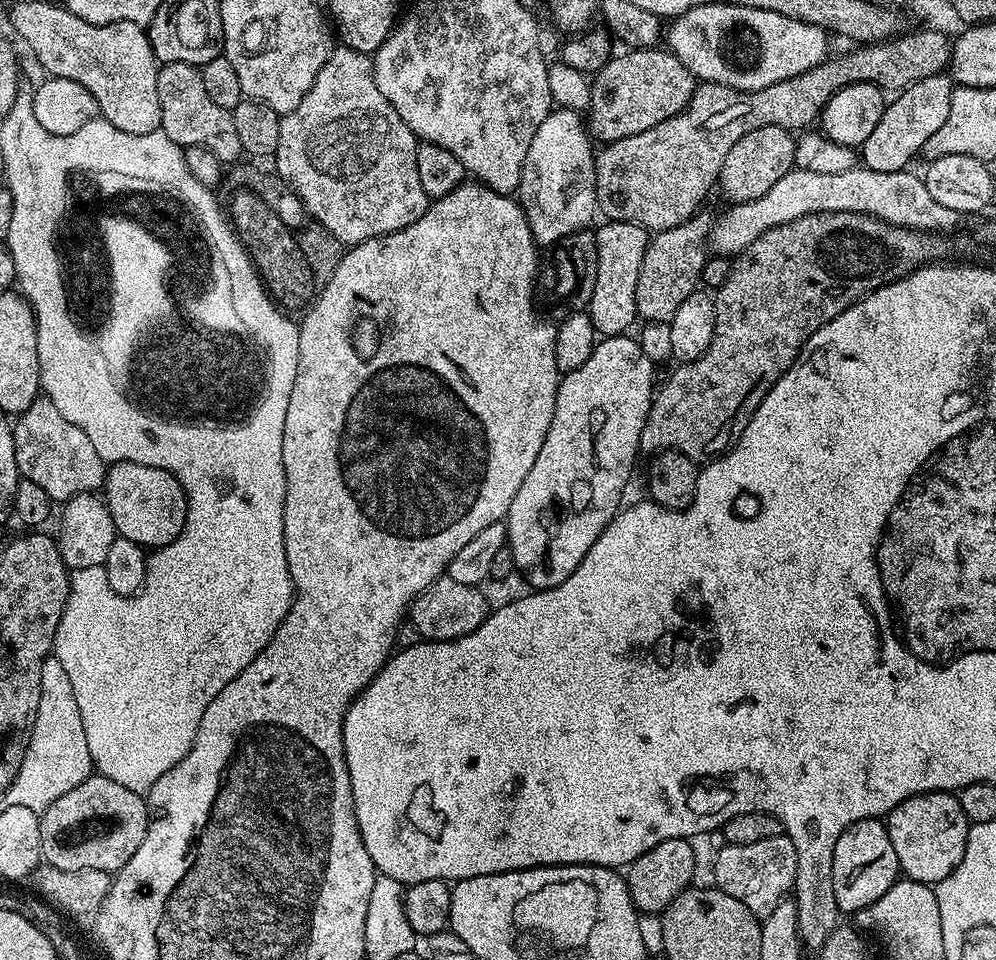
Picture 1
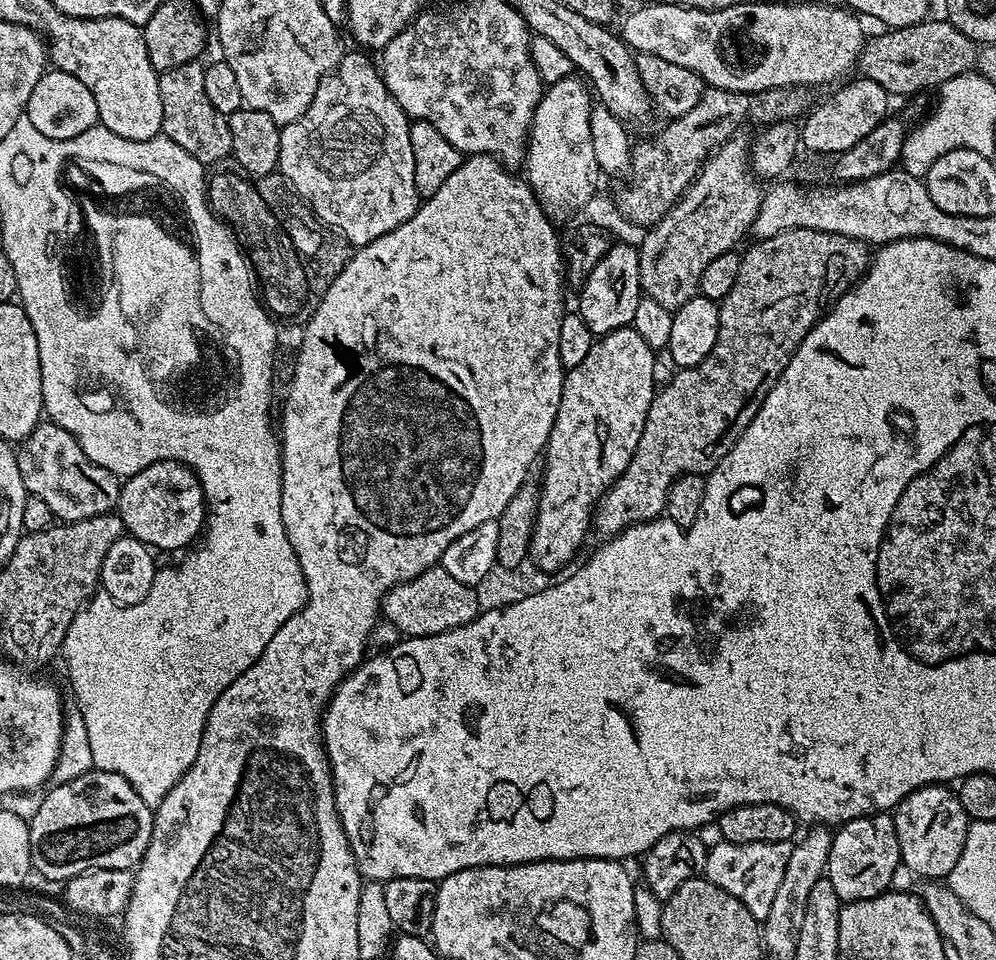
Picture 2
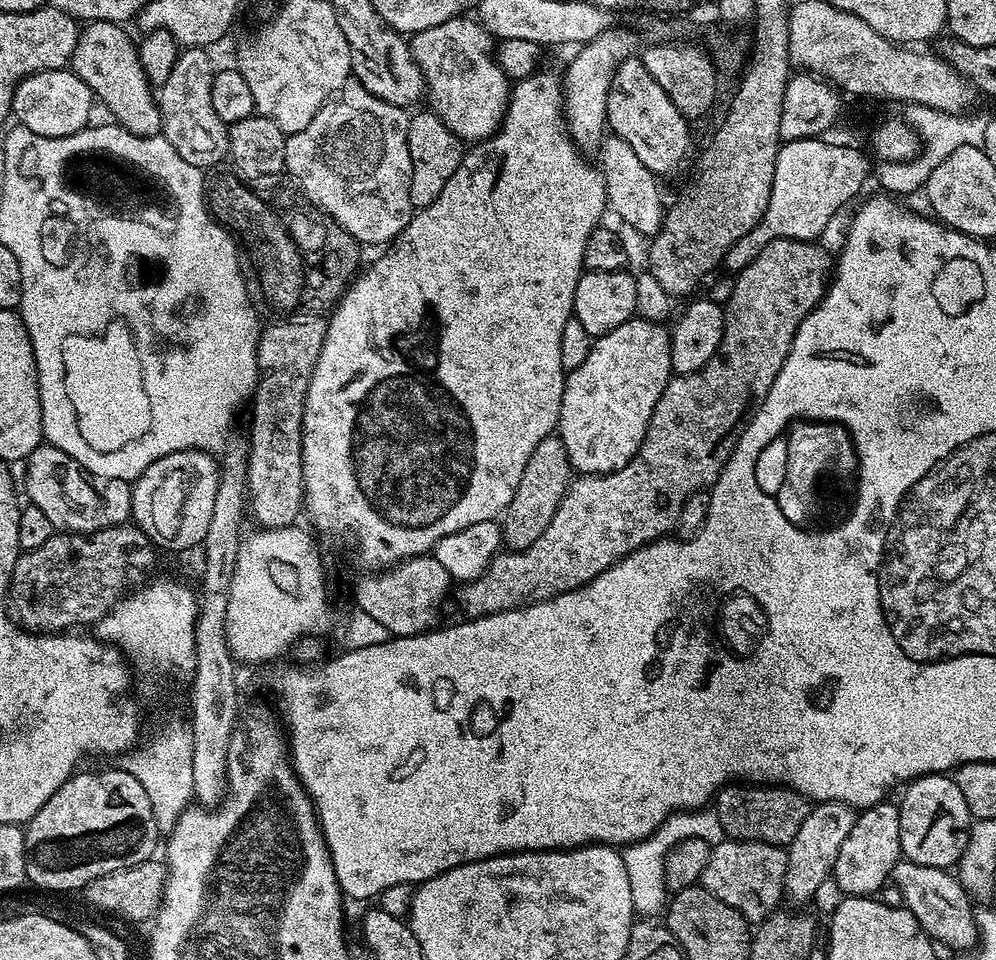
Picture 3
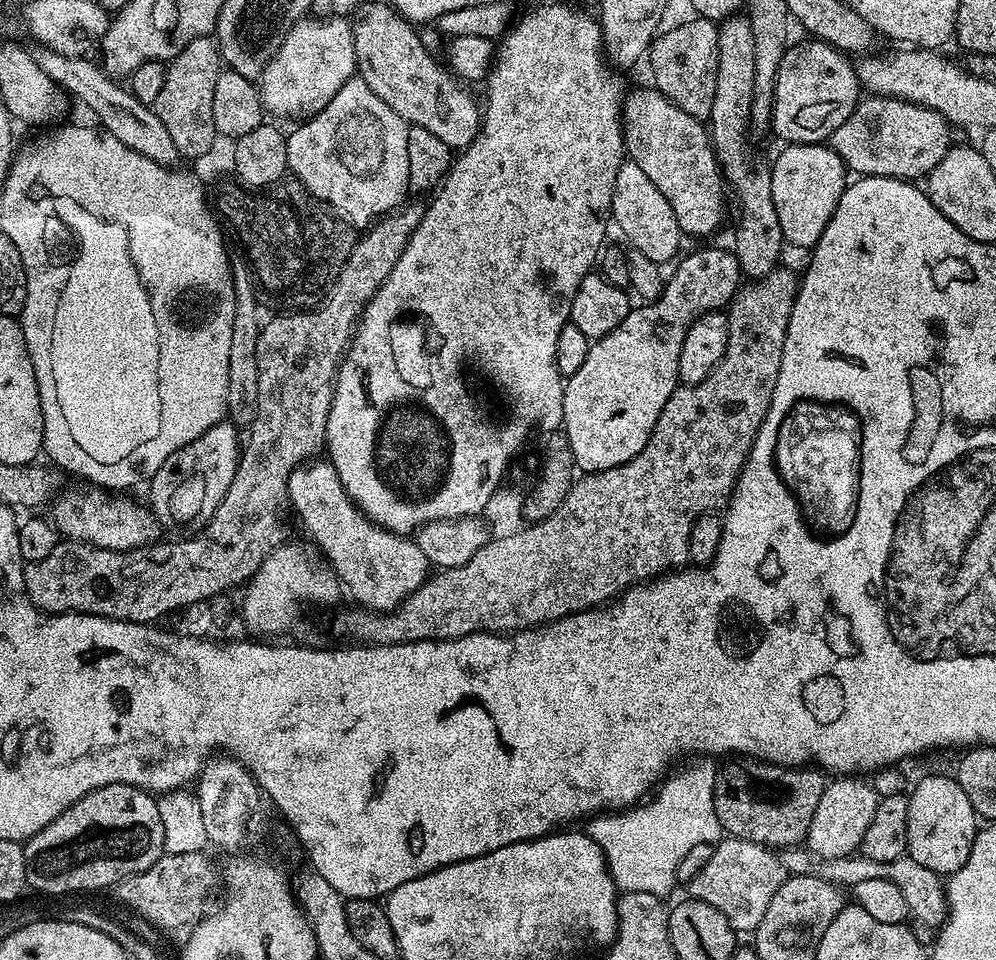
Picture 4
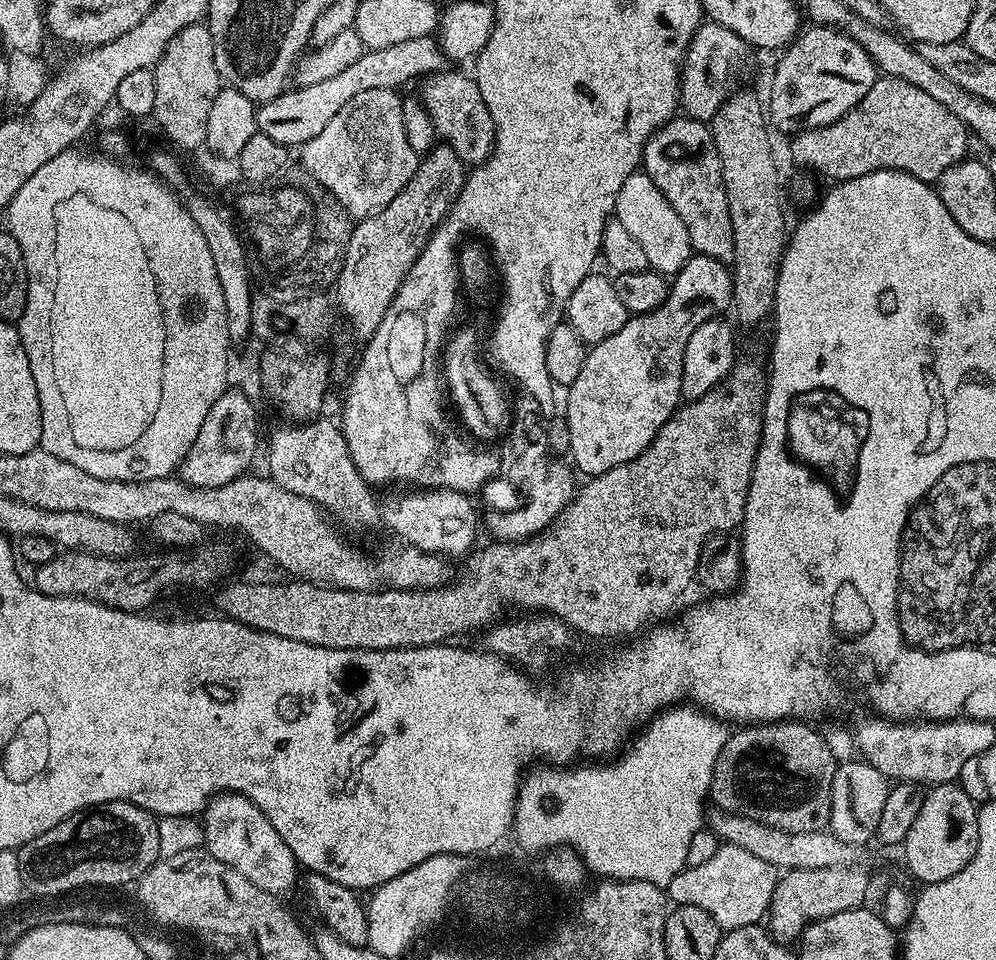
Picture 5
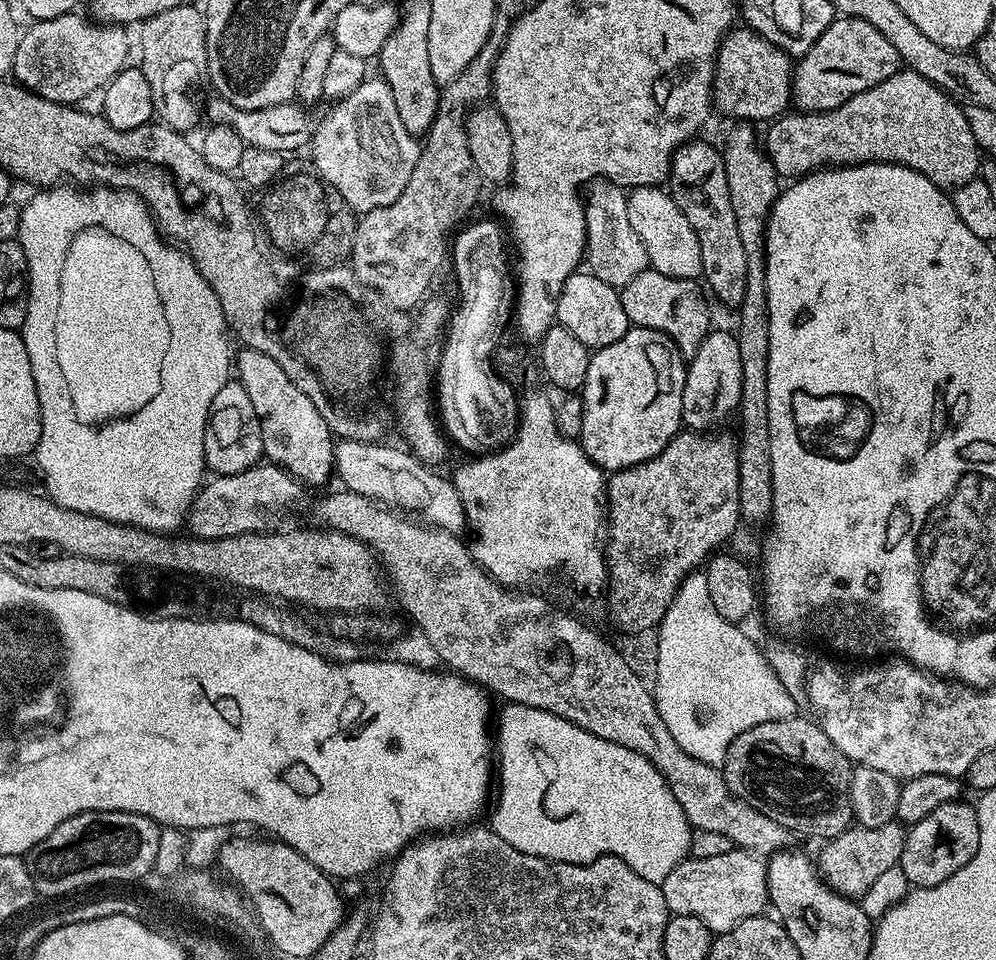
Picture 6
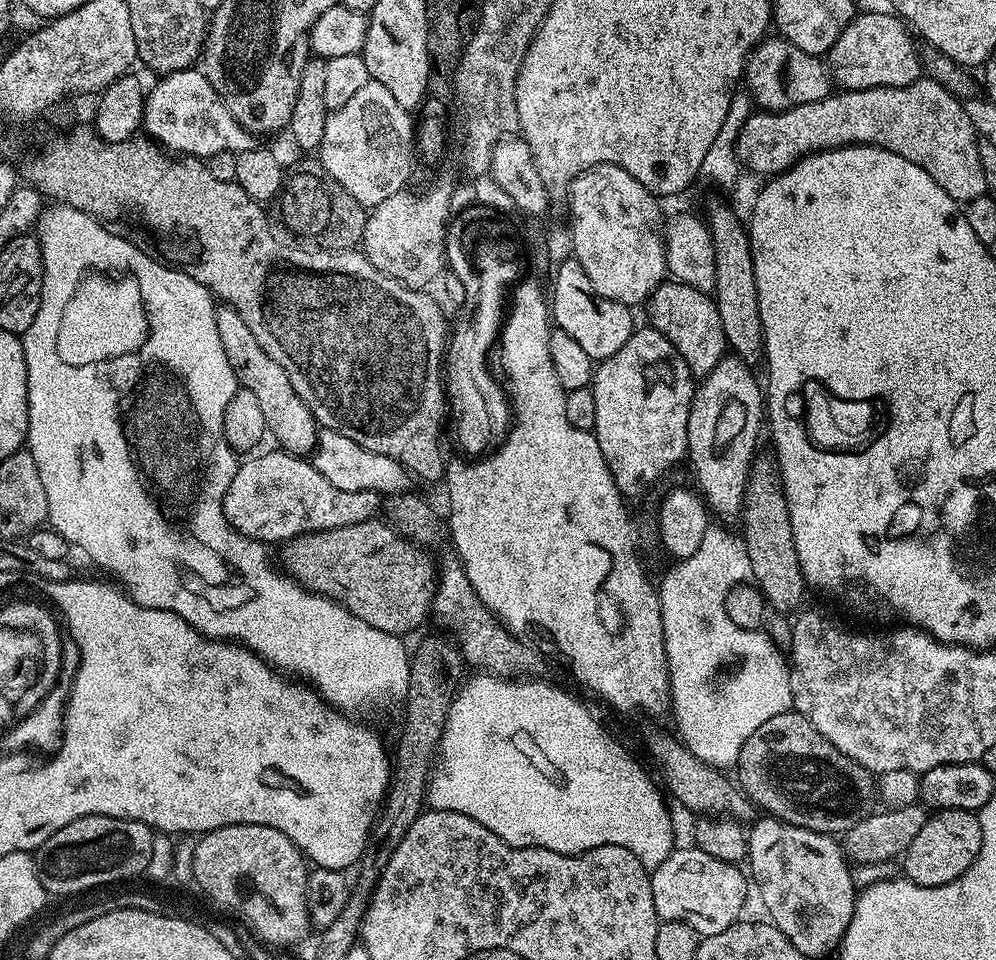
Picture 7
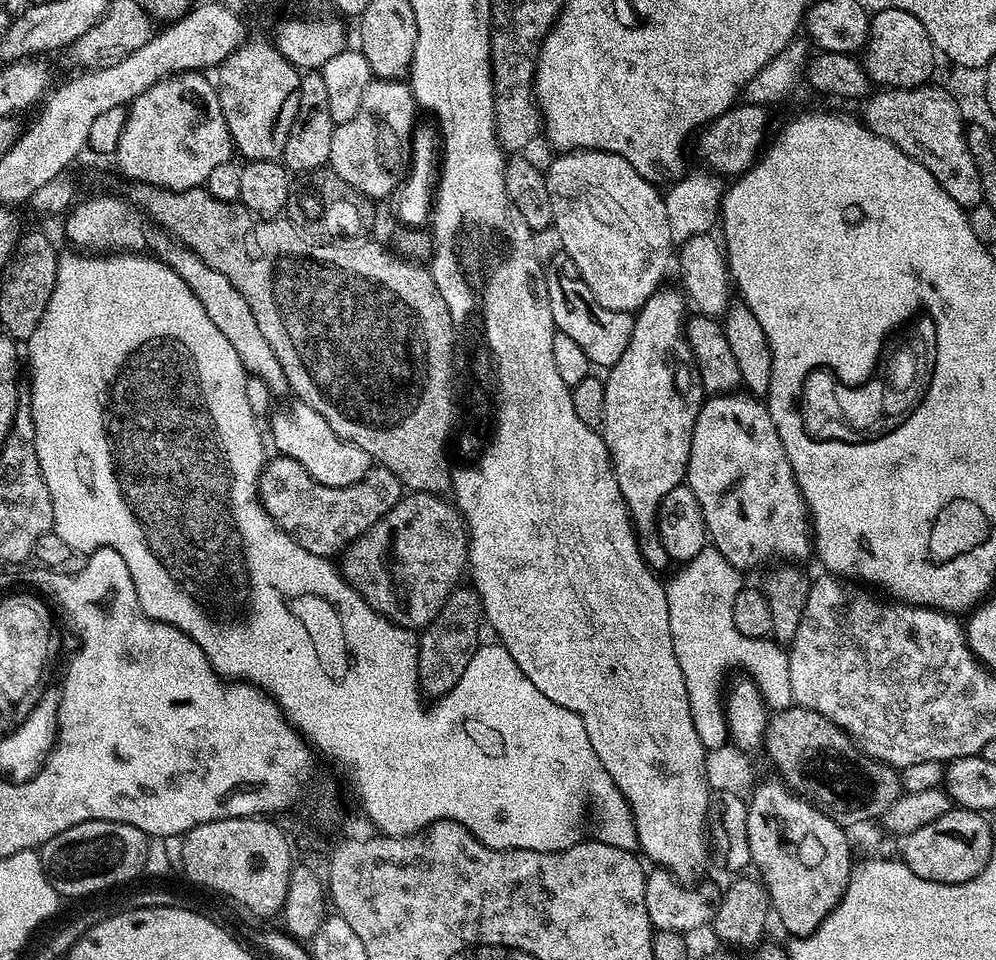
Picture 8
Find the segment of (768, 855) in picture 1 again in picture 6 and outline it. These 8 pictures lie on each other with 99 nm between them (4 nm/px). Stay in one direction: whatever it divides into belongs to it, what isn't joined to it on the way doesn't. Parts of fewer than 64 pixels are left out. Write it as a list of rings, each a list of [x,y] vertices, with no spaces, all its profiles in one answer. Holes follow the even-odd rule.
[[[733,850],[714,858],[692,856],[664,879],[666,909],[673,916],[690,914],[702,918],[714,934],[729,932],[738,922],[759,916],[769,907],[768,866],[752,852]]]

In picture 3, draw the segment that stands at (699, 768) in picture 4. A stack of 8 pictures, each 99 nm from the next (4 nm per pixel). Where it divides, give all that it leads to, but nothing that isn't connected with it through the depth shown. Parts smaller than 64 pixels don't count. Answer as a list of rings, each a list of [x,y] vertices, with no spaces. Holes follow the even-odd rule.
[[[681,810],[667,816],[645,840],[635,840],[623,849],[622,855],[626,862],[626,878],[630,878],[630,898],[632,907],[641,917],[656,918],[667,909],[670,893],[664,877],[666,854],[678,842],[686,838],[702,838],[707,844],[720,844],[726,839],[722,830],[722,822],[718,822],[712,810]]]

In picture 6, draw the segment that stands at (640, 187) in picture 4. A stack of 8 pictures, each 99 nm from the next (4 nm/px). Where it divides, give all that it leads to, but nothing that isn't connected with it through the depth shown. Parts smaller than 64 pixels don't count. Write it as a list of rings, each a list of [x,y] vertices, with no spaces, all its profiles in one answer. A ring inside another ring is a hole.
[[[641,186],[631,189],[626,214],[630,218],[630,226],[634,226],[634,234],[638,234],[638,238],[642,238],[642,246],[646,246],[651,268],[662,274],[670,274],[670,278],[699,281],[703,277],[702,246],[698,246],[698,234],[694,234],[694,226],[686,222],[686,214],[678,210],[663,187]]]

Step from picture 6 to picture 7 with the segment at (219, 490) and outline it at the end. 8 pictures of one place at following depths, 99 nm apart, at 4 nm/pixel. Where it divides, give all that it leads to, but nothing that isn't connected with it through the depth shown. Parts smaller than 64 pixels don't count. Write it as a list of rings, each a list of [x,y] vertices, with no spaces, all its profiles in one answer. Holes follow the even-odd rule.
[[[283,450],[275,451],[264,452],[261,456],[249,455],[249,460],[237,467],[234,482],[230,482],[230,490],[224,495],[226,518],[248,539],[280,546],[311,532],[366,522],[381,511],[381,493],[338,490],[338,486],[326,482],[326,478],[318,474],[311,459],[293,456]]]

